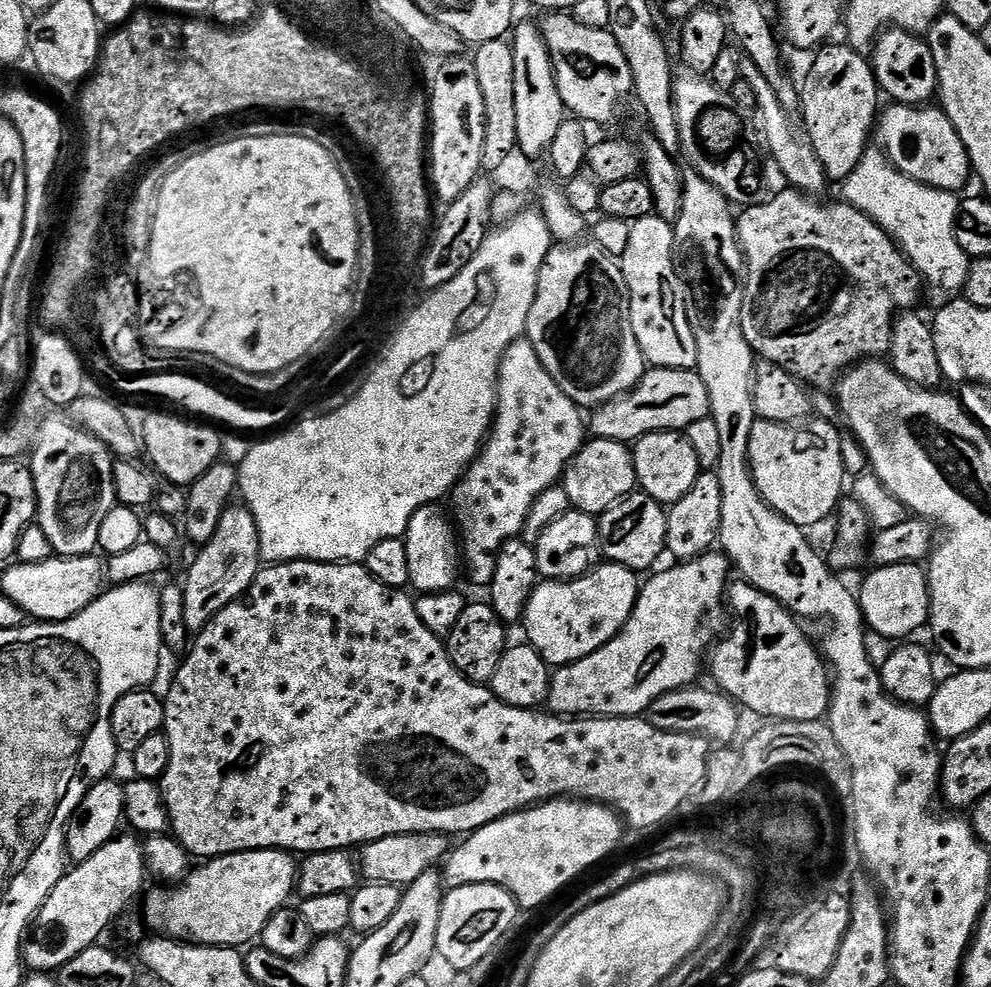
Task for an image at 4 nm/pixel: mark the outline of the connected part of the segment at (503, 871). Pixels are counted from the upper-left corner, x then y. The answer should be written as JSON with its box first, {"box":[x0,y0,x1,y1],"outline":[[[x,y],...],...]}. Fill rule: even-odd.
{"box":[442,798,622,908],"outline":[[[575,798],[546,800],[520,812],[498,818],[477,832],[465,835],[460,845],[449,851],[442,864],[442,883],[445,889],[461,888],[471,884],[497,884],[514,897],[524,908],[540,908],[555,892],[560,892],[571,880],[576,880],[587,868],[600,864],[620,844],[622,820],[613,809]]]}

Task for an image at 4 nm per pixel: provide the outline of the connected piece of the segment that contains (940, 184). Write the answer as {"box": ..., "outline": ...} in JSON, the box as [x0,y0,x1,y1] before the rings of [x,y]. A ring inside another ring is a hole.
{"box":[874,102,973,193],"outline":[[[895,102],[888,106],[874,125],[874,140],[889,162],[902,174],[938,190],[959,193],[960,188],[966,187],[968,176],[970,180],[973,175],[972,163],[950,118],[936,106],[912,107]]]}

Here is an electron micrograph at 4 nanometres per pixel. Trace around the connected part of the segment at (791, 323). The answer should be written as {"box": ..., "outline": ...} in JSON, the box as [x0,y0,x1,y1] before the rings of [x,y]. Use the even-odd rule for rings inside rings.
{"box":[736,190,922,385],"outline":[[[795,190],[787,191],[778,193],[773,200],[768,200],[765,204],[753,203],[751,206],[745,207],[741,211],[745,212],[739,213],[736,222],[736,236],[740,239],[740,249],[744,252],[744,263],[746,265],[746,275],[742,280],[744,289],[742,334],[757,357],[766,359],[771,364],[782,366],[791,376],[795,376],[805,385],[828,384],[840,371],[841,375],[857,362],[863,362],[869,358],[883,357],[891,349],[892,323],[896,321],[901,310],[912,310],[917,307],[916,303],[920,300],[920,288],[922,292],[922,281],[919,274],[916,273],[915,266],[908,261],[907,256],[904,255],[895,240],[888,236],[870,217],[862,214],[854,206],[843,202],[815,204],[812,201],[815,199],[809,198],[805,193]]]}

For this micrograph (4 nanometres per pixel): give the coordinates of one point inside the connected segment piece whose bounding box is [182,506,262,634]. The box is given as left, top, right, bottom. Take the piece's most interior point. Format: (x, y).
(225, 567)

